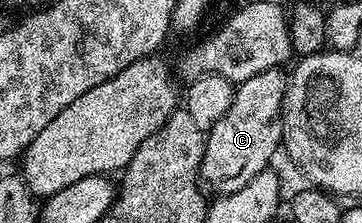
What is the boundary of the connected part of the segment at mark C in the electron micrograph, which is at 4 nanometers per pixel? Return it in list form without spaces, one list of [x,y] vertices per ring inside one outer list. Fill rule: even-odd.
[[[282,68],[261,71],[253,79],[238,82],[235,98],[223,119],[209,130],[203,146],[199,175],[204,186],[244,185],[253,175],[270,166],[270,156],[281,149],[283,140],[283,96],[288,74]]]

